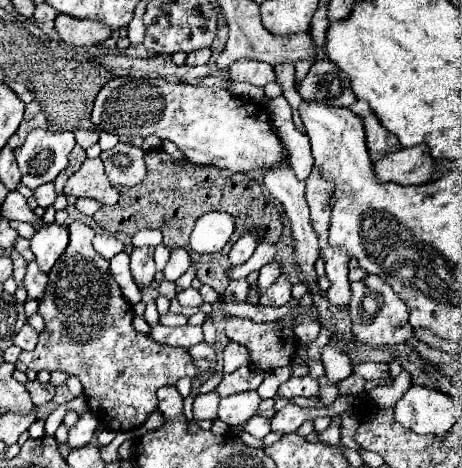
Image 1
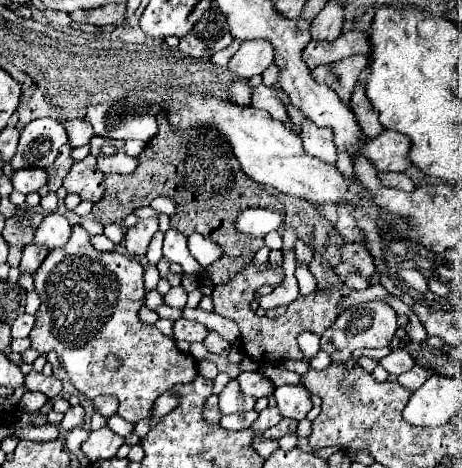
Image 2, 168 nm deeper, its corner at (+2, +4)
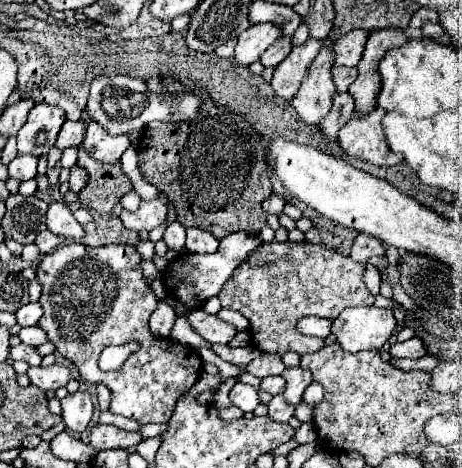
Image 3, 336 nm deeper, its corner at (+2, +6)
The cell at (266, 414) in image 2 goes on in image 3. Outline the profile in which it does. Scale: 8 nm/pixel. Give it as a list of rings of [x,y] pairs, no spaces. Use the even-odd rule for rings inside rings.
[[[278,394],[268,402],[268,416],[276,422],[288,422],[290,416],[294,416],[294,406],[286,404],[284,396]]]

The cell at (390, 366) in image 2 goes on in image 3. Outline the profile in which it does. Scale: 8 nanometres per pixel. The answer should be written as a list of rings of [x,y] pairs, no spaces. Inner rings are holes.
[[[414,336],[406,342],[398,342],[390,348],[390,354],[392,358],[422,358],[426,356],[426,346],[422,342],[422,338]]]

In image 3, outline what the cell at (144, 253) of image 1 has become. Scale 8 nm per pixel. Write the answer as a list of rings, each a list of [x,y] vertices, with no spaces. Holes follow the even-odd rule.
[[[160,194],[154,200],[142,200],[136,212],[122,210],[120,218],[124,226],[130,230],[136,230],[136,232],[148,230],[150,232],[152,228],[166,222],[166,214],[168,214],[168,196]]]

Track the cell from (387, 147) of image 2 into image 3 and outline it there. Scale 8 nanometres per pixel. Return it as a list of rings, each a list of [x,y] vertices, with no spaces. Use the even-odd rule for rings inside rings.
[[[374,108],[372,112],[360,116],[354,114],[340,130],[338,142],[346,154],[372,162],[376,166],[394,166],[402,160],[402,154],[394,154],[384,138],[380,120],[386,112],[382,108]]]

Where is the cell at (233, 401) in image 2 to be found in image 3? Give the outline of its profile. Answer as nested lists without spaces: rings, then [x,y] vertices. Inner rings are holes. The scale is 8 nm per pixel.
[[[236,382],[236,386],[230,392],[230,400],[242,412],[252,412],[258,404],[262,404],[262,400],[258,396],[258,390],[248,386],[248,384],[242,384],[242,382]]]

